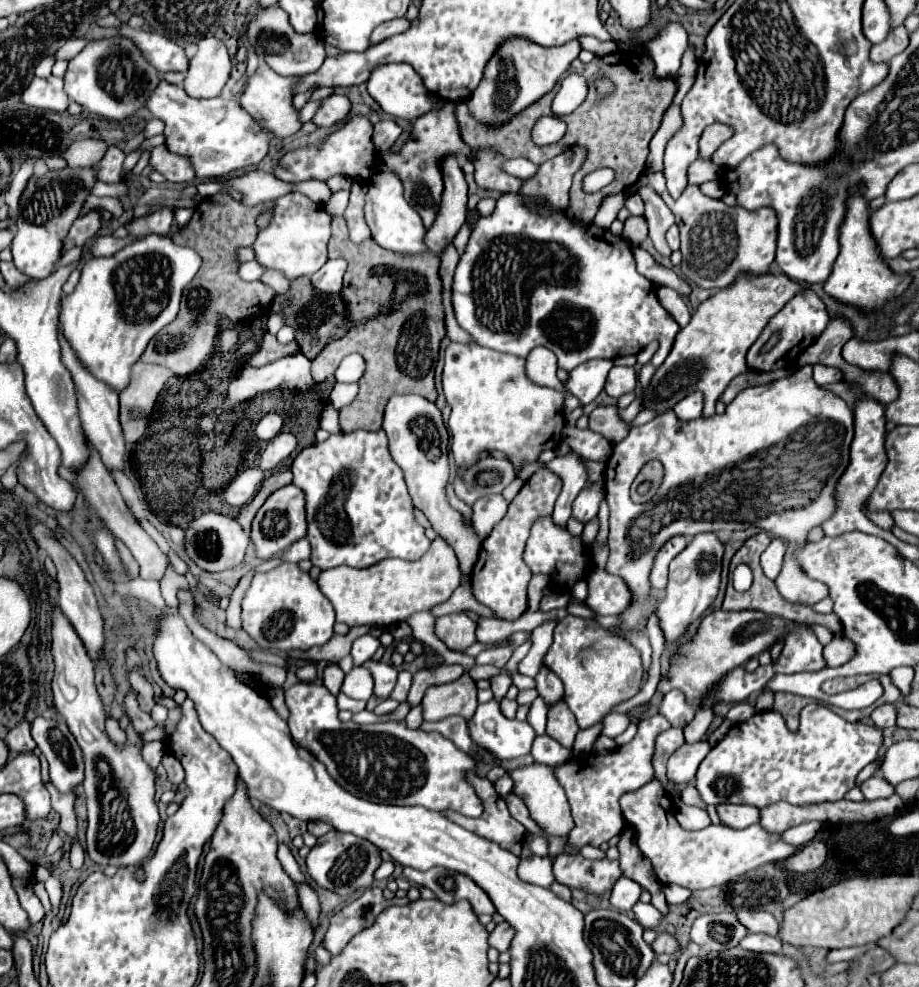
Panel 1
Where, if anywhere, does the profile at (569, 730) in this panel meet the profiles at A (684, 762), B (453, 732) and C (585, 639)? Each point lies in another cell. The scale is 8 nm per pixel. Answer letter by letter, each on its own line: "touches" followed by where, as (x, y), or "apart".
A: apart
B: apart
C: touches (572, 713)

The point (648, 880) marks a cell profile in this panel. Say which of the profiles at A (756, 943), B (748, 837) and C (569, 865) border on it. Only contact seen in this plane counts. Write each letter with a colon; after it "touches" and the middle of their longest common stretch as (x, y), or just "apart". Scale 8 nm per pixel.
A: apart
B: touches (645, 855)
C: touches (620, 868)

